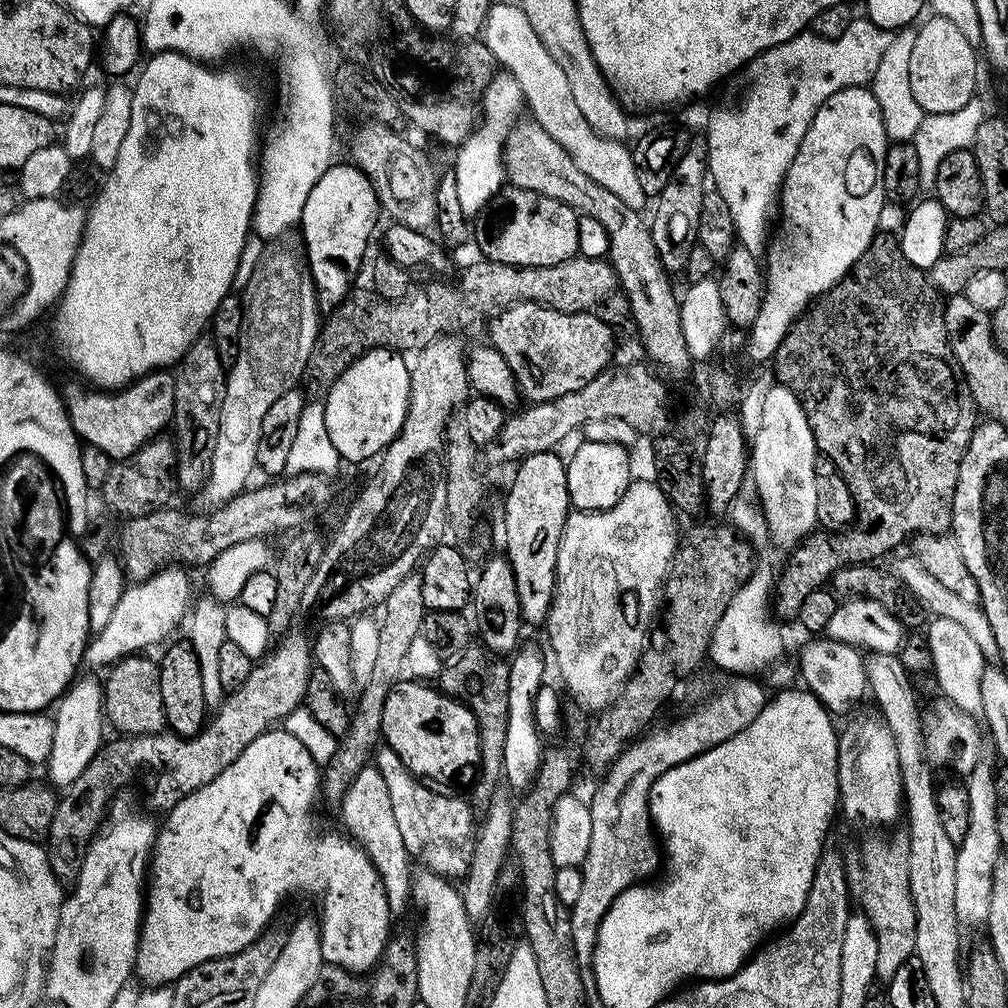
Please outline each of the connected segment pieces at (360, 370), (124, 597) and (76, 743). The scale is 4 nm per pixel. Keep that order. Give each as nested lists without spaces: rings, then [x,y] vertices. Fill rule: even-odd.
[[[390,348],[370,350],[357,358],[328,391],[323,401],[326,430],[330,430],[330,442],[334,442],[341,461],[379,457],[402,430],[412,377],[409,361],[404,360],[401,353]]]
[[[169,566],[142,581],[129,583],[118,598],[118,604],[114,606],[114,612],[110,614],[106,626],[89,639],[88,647],[84,649],[83,663],[103,669],[124,656],[143,653],[159,640],[167,641],[167,636],[175,630],[176,623],[185,619],[193,599],[188,576],[183,571],[187,572],[183,567]]]
[[[88,676],[77,679],[72,687],[60,697],[54,708],[54,742],[50,746],[50,754],[46,761],[47,779],[53,785],[69,786],[82,774],[89,762],[94,758],[105,739],[104,726],[104,689],[99,679]]]

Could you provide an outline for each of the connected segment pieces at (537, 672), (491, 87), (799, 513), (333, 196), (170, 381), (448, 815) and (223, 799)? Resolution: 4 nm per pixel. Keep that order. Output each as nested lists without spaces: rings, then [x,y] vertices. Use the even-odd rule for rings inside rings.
[[[525,639],[517,645],[509,661],[509,705],[510,714],[507,716],[505,753],[503,754],[504,780],[517,792],[531,789],[532,782],[537,776],[537,770],[543,760],[544,745],[542,736],[535,722],[533,703],[541,687],[544,685],[544,648],[532,640]]]
[[[502,74],[502,76],[493,75],[489,79],[482,92],[482,119],[478,126],[473,128],[472,133],[464,139],[463,144],[455,149],[456,189],[458,190],[458,202],[465,216],[472,218],[483,213],[484,209],[492,203],[492,197],[505,183],[504,143],[508,141],[509,131],[517,119],[515,116],[519,114],[520,108],[522,110],[524,107],[523,92],[514,77]]]
[[[776,382],[763,404],[762,426],[750,442],[750,480],[756,483],[764,502],[762,513],[768,521],[768,535],[773,545],[795,545],[808,534],[806,532],[817,527],[818,486],[814,486],[817,459],[816,439],[798,398]]]
[[[351,162],[338,164],[328,167],[322,178],[314,183],[298,223],[298,231],[304,235],[302,255],[308,261],[308,273],[316,287],[319,311],[324,314],[332,312],[352,291],[352,279],[360,272],[360,263],[378,215],[367,177]],[[343,191],[348,192],[349,201],[344,200]]]
[[[157,370],[148,372],[137,380],[133,380],[132,383],[115,390],[93,390],[84,382],[68,384],[65,388],[62,388],[64,409],[68,411],[70,426],[84,444],[98,446],[98,450],[102,450],[102,454],[109,456],[113,462],[125,460],[130,458],[130,454],[134,454],[142,445],[161,435],[171,425],[172,415],[174,414],[175,381],[175,375],[171,371]]]
[[[387,746],[377,747],[374,766],[386,781],[390,807],[394,809],[394,818],[398,821],[398,830],[402,834],[402,842],[406,842],[409,857],[416,862],[421,860],[424,863],[421,865],[427,871],[437,872],[439,876],[466,877],[478,833],[478,820],[472,817],[473,805],[467,799],[459,800],[456,796],[435,792],[432,789],[435,787],[414,775],[402,762],[402,758],[398,758],[398,754],[394,754],[394,750]]]
[[[269,730],[258,738],[254,738],[254,742],[250,742],[250,746],[246,746],[246,750],[242,750],[242,754],[238,754],[238,758],[234,758],[234,762],[230,762],[230,766],[226,766],[226,770],[222,770],[222,774],[218,774],[214,782],[194,790],[194,794],[182,798],[174,807],[167,809],[165,816],[168,817],[165,818],[164,824],[162,820],[162,827],[157,831],[156,844],[152,847],[150,857],[150,883],[146,888],[146,907],[140,926],[140,949],[136,952],[135,971],[138,976],[140,972],[141,981],[139,980],[139,983],[141,985],[168,986],[202,962],[238,954],[238,950],[250,946],[259,936],[269,931],[271,924],[268,923],[275,918],[280,903],[288,895],[296,896],[299,892],[306,891],[307,888],[320,892],[321,912],[320,916],[318,915],[318,923],[320,925],[320,949],[325,961],[337,960],[338,967],[353,968],[354,971],[360,972],[356,974],[367,973],[380,963],[384,948],[390,939],[390,933],[388,933],[390,913],[384,887],[378,870],[374,870],[370,858],[355,840],[344,834],[339,836],[336,832],[319,832],[312,825],[312,803],[315,802],[316,796],[318,800],[321,795],[321,779],[321,769],[313,762],[310,750],[306,750],[306,746],[302,746],[302,742],[294,738],[294,734],[283,730]]]

